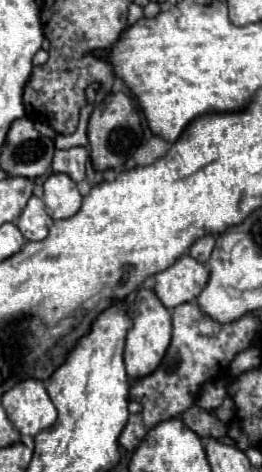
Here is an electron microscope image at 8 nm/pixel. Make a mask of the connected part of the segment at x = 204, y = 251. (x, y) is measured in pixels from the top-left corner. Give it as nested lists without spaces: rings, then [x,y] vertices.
[[[206,235],[206,237],[202,237],[202,239],[198,239],[192,247],[190,247],[190,255],[194,257],[194,259],[200,259],[200,263],[208,263],[208,259],[210,259],[210,253],[212,253],[212,249],[214,249],[214,237],[212,235]]]

